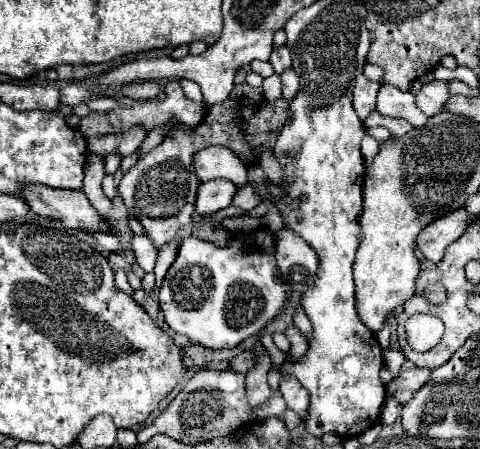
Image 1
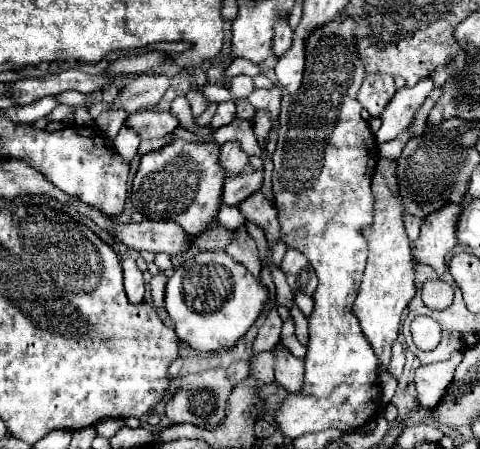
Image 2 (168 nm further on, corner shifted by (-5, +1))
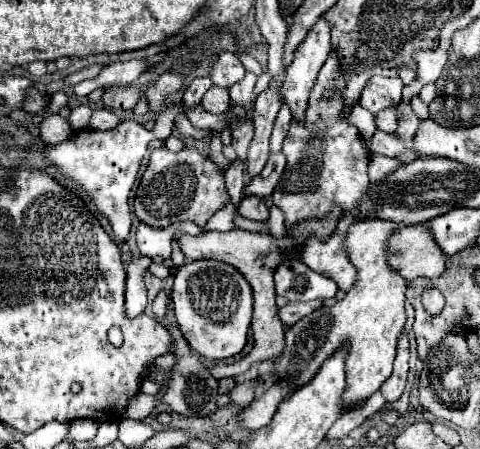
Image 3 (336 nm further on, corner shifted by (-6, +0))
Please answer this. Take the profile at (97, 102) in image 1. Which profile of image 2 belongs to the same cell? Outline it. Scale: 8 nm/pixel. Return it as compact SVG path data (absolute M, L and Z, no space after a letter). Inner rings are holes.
M65 91L65 93L59 93L57 99L59 99L59 103L63 103L63 105L89 105L87 97L81 95L81 93L77 93L77 91Z

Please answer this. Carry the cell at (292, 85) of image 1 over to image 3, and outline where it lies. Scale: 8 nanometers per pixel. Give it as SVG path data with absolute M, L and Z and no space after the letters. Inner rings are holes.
M320 16L316 24L308 30L306 40L302 40L294 52L292 64L286 68L286 78L282 86L282 94L292 108L292 116L304 118L306 100L314 80L318 76L318 68L326 62L330 52L330 22Z

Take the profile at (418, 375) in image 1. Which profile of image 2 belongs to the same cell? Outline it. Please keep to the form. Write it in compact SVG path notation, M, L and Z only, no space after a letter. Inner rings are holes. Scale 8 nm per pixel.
M455 351L449 359L419 367L415 371L415 385L417 385L417 401L425 409L437 407L441 403L441 395L445 395L449 383L453 381L453 371L461 363L463 353Z

